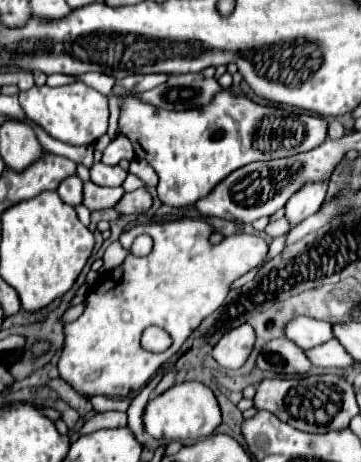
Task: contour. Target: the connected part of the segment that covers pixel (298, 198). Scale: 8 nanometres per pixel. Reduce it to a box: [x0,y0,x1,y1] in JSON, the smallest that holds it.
[285,183,327,227]

